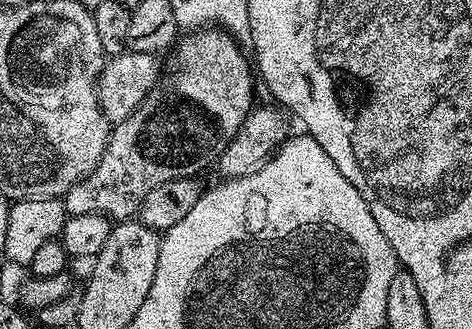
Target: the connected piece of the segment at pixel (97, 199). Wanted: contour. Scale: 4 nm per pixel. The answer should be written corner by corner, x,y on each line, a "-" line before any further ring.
211,27
196,28
178,42
179,69
183,77
173,78
171,89
179,97
148,95
124,121
118,122
110,130
107,146
97,167
61,199
68,217
99,213
102,217
110,217
115,223
134,218
145,195
149,195
153,187
161,187
161,183
169,183
169,179
195,177
225,151
253,108
253,65
234,37
223,31
214,31

